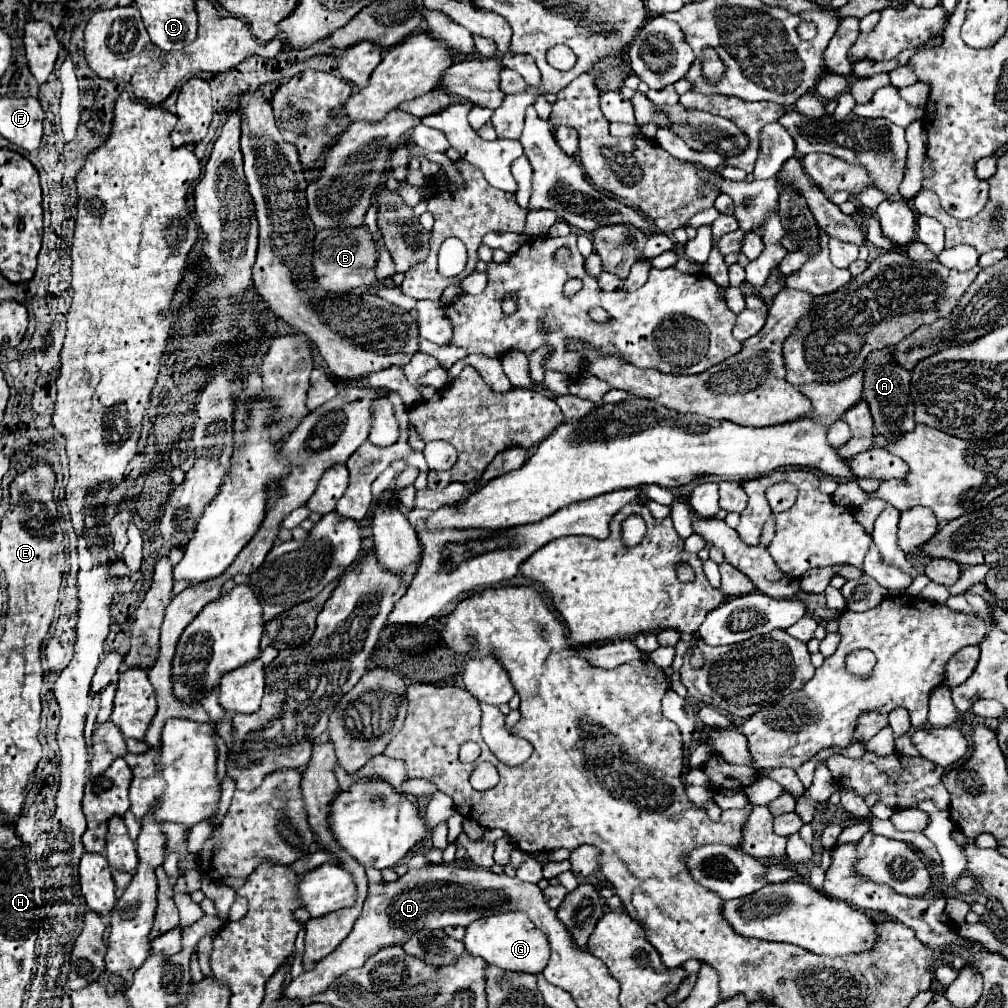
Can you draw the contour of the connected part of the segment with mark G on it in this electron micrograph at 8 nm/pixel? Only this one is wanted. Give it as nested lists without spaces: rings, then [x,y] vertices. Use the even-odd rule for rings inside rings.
[[[522,912],[492,914],[488,918],[472,922],[466,928],[466,936],[462,942],[468,954],[480,956],[492,966],[498,966],[502,970],[514,970],[514,972],[538,974],[544,970],[550,956],[550,946],[548,946],[546,936]]]

